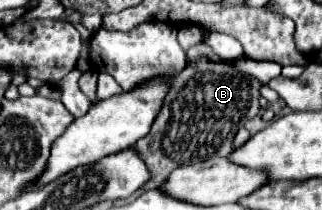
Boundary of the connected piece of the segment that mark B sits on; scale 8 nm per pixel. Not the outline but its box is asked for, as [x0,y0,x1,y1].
[131,61,259,179]

